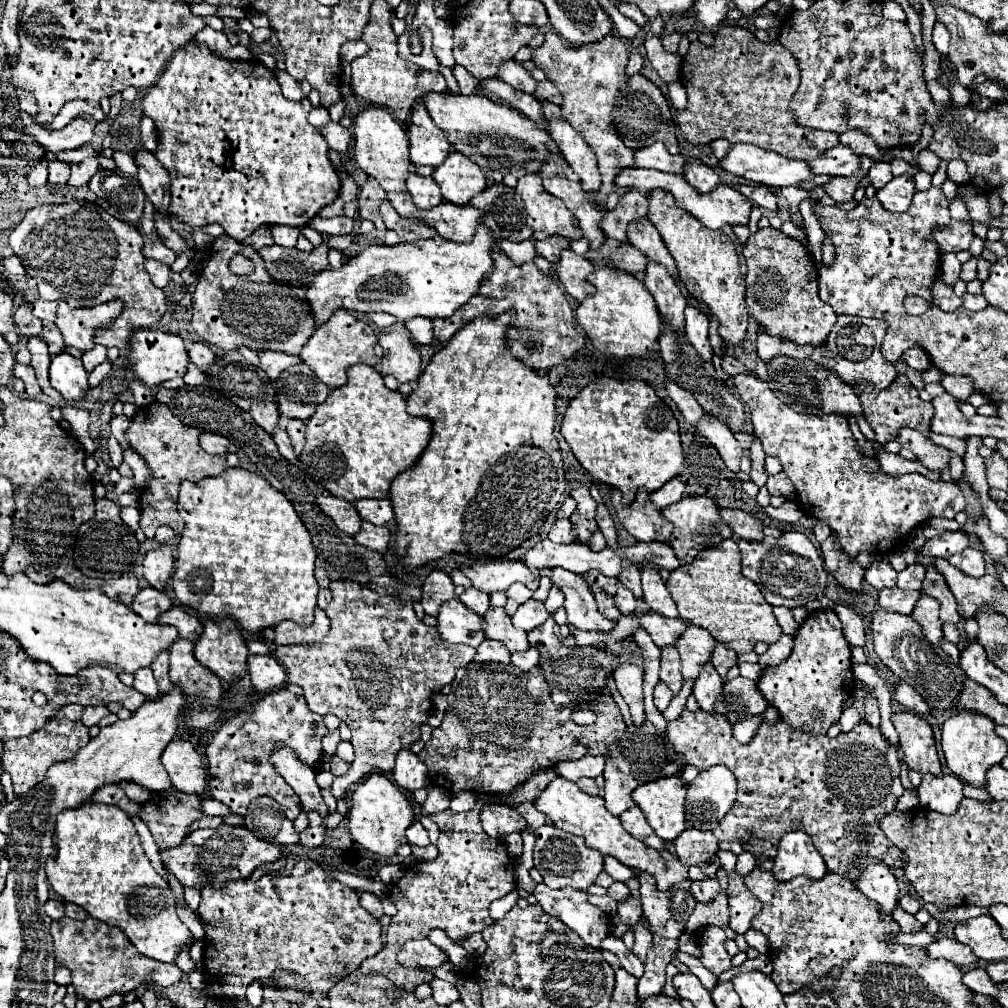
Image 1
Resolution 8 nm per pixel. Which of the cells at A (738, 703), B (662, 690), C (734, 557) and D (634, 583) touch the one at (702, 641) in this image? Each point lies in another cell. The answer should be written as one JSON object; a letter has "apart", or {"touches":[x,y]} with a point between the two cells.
{"A":"apart","B":"apart","C":{"touches":[704,629]},"D":"apart"}

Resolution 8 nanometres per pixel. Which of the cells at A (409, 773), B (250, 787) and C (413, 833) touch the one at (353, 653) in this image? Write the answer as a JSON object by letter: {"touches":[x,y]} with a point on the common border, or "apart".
{"A":{"touches":[395,759]},"B":{"touches":[305,699]},"C":"apart"}

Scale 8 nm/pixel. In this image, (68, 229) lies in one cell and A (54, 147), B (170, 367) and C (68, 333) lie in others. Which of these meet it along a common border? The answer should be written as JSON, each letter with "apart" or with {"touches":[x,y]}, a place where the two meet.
{"A":"apart","B":{"touches":[132,334]},"C":{"touches":[92,306]}}

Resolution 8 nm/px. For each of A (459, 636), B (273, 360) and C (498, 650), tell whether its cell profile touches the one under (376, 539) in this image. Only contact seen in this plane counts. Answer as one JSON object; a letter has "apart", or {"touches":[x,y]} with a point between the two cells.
{"A":"apart","B":"apart","C":"apart"}

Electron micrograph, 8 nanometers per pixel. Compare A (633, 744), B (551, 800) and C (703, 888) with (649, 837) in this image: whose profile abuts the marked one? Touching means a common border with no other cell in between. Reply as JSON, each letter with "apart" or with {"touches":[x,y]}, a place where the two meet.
{"A":{"touches":[626,809]},"B":{"touches":[636,837]},"C":"apart"}

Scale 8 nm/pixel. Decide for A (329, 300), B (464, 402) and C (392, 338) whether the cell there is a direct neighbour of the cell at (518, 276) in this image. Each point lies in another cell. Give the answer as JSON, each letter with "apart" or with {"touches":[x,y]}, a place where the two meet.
{"A":{"touches":[475,293]},"B":{"touches":[507,339]},"C":"apart"}

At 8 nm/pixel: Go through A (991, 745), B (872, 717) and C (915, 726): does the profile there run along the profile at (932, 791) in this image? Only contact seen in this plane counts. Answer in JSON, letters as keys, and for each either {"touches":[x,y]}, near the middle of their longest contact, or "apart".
{"A":{"touches":[958,776]},"B":"apart","C":{"touches":[933,774]}}

